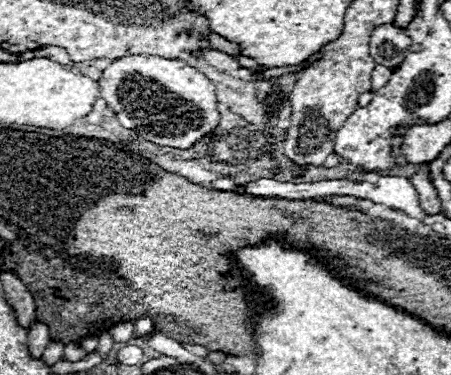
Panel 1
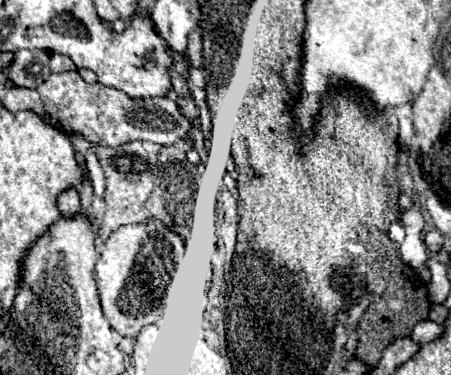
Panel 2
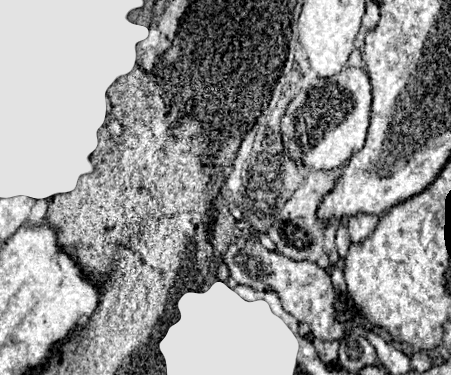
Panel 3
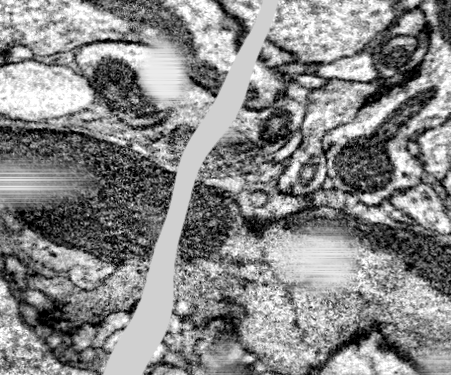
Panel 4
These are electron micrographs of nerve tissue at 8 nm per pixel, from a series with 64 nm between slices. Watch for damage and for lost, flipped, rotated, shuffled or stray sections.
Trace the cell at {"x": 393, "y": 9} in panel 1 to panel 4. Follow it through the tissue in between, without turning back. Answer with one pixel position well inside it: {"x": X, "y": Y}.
{"x": 336, "y": 104}

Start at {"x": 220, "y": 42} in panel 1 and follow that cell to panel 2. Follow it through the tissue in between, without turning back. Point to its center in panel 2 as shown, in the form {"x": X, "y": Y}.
{"x": 70, "y": 202}

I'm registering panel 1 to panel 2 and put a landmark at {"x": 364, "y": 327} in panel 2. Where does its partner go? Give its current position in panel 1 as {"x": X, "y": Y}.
{"x": 60, "y": 275}

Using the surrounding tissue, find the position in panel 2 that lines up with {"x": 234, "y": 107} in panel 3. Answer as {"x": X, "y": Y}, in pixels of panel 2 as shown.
{"x": 256, "y": 268}

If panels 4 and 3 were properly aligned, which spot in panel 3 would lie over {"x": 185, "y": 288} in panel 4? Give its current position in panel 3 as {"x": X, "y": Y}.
{"x": 135, "y": 126}

